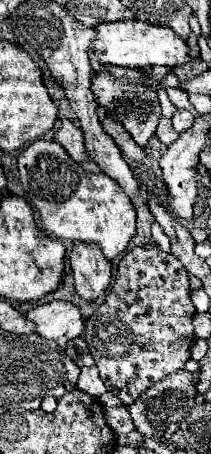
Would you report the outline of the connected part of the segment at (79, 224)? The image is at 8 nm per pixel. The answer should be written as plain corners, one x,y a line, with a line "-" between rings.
35,140
19,154
17,168
25,200
41,214
47,234
59,240
97,244
107,260
125,252
135,234
135,208
121,186
109,176
85,172
55,140

